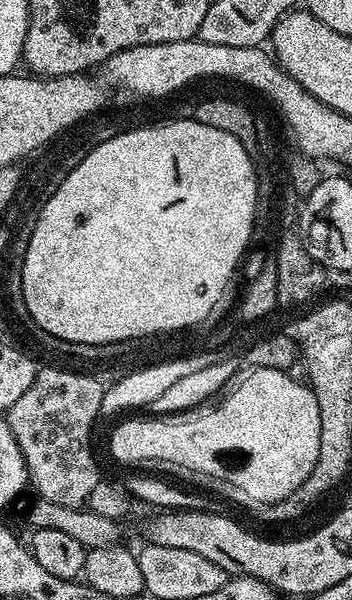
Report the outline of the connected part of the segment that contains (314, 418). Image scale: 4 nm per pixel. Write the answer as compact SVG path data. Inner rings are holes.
M272 368L251 369L250 375L227 396L223 402L195 406L182 413L159 414L148 418L130 416L110 434L110 454L118 462L171 462L182 470L215 478L235 486L246 498L269 504L279 502L304 480L308 472L316 468L320 452L320 408L316 396L305 381L297 382L293 373Z

